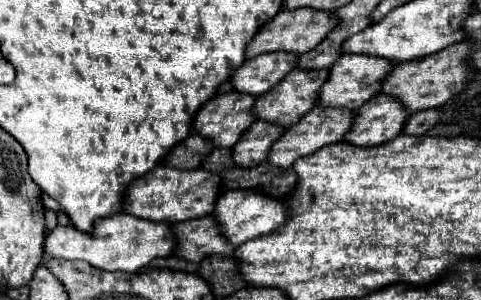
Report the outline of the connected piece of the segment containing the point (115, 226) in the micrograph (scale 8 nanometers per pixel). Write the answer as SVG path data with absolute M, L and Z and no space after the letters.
M111 215L109 219L97 219L91 233L77 231L73 225L59 225L47 233L43 251L51 257L79 259L97 267L101 271L125 271L135 273L137 269L149 265L157 257L167 257L175 249L175 239L167 223L155 223L137 219L133 215Z

